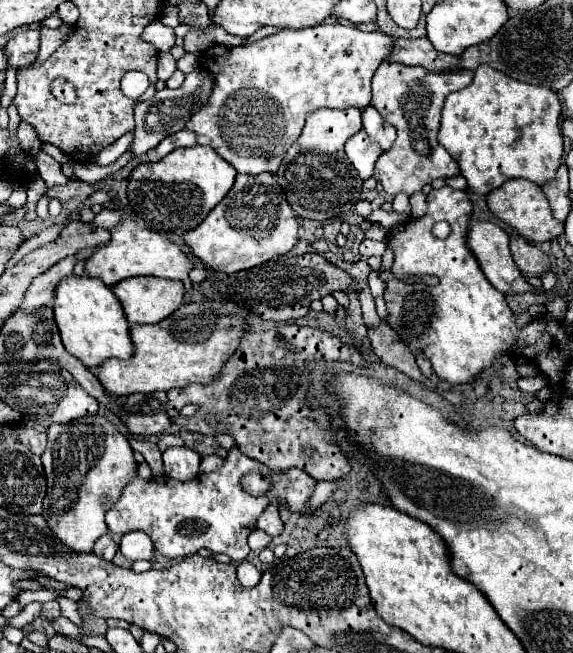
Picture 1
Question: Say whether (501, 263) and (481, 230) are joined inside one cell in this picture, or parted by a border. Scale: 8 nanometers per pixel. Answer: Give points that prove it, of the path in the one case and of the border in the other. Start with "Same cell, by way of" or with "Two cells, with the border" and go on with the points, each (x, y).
Same cell, by way of (488, 256)

